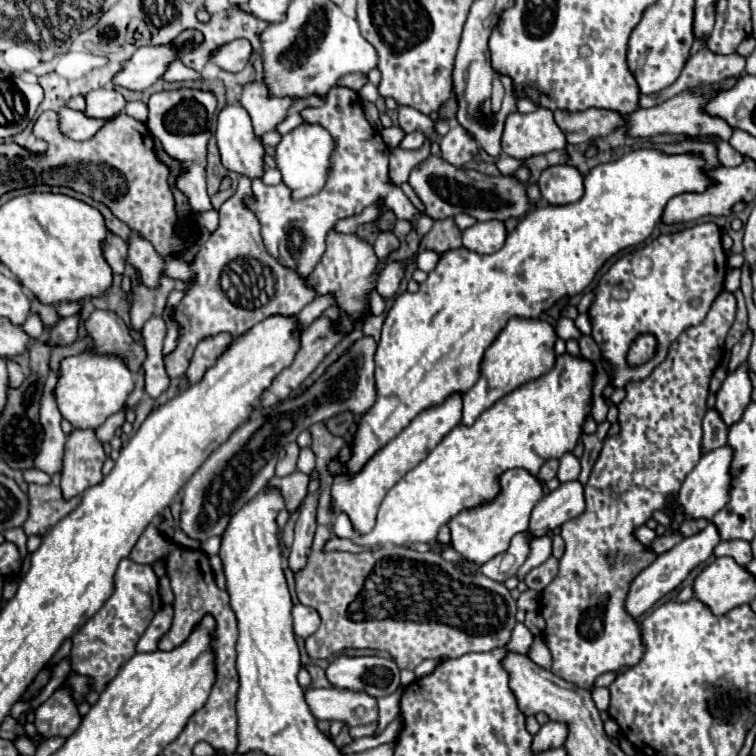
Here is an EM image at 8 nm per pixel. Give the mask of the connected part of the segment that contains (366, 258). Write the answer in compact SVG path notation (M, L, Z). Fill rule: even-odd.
M334 228L328 232L326 250L320 262L314 266L314 270L306 276L306 286L314 288L316 296L324 294L334 296L334 306L340 310L338 320L332 322L332 328L336 332L350 334L356 328L356 322L364 322L370 316L368 294L378 284L376 266L378 256L374 254L374 248L366 240L360 240L356 234L340 234Z

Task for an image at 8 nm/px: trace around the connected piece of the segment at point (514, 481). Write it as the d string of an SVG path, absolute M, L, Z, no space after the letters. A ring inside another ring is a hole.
M506 470L504 474L500 474L500 482L502 490L492 502L484 502L484 506L476 506L472 510L462 510L456 518L448 522L452 530L452 546L466 558L460 568L468 574L476 572L478 566L492 556L504 552L510 546L514 534L528 530L530 512L544 496L542 480L534 474L528 474L528 470Z

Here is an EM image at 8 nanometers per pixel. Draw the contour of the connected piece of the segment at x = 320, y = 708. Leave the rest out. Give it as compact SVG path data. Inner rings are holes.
M310 688L306 690L306 702L318 720L340 720L348 726L372 724L378 720L378 702L370 694L354 690Z

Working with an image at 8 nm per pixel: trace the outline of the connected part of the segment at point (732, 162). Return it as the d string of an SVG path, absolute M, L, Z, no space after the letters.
M729 144L718 145L718 159L723 166L736 167L743 161L742 155L736 150L732 150Z

